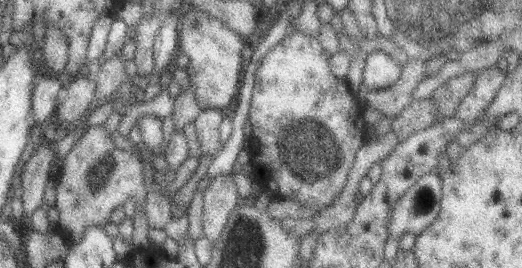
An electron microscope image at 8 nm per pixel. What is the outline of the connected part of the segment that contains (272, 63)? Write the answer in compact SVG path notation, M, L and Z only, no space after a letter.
M289 28L286 31L282 41L276 43L265 55L260 59L260 65L256 69L254 76L254 87L252 89L252 98L250 99L250 108L248 111L247 120L251 127L251 136L249 142L249 161L251 167L251 175L253 176L253 182L262 189L262 191L268 191L272 195L270 201L274 201L274 197L282 197L283 200L289 199L298 203L300 207L310 207L310 209L321 210L332 203L332 201L342 192L345 182L347 181L348 173L354 159L356 150L366 141L362 124L360 124L360 115L363 111L363 107L359 105L359 101L353 91L349 90L347 83L343 80L337 79L332 76L329 71L329 60L331 55L328 52L322 50L317 37L310 37L310 35L304 35L300 31L294 28Z

